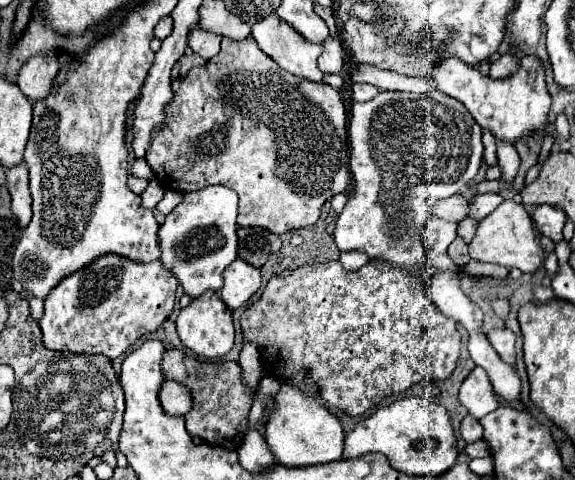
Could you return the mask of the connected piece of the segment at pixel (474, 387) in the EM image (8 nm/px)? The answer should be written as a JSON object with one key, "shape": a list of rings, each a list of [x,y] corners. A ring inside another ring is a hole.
{"shape":[[[483,369],[471,371],[471,375],[463,381],[459,389],[459,403],[475,417],[485,417],[487,413],[495,411],[501,403],[497,401],[497,395],[493,393],[493,387],[489,383],[489,377]]]}

